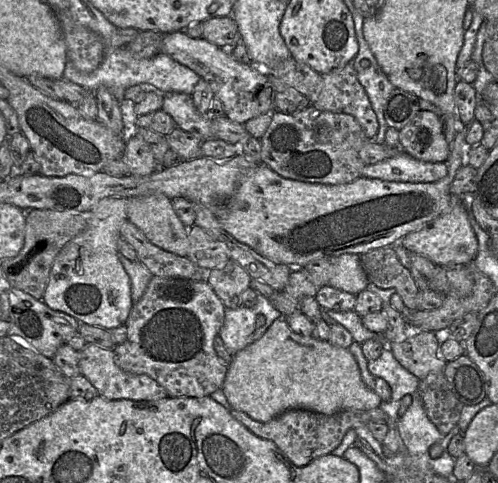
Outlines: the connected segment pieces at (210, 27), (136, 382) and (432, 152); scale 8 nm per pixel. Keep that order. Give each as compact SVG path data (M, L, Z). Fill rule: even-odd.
M232 16L215 17L202 23L202 38L221 47L222 51L228 53L233 50L239 40L243 40L238 25Z
M88 344L79 351L80 374L86 377L98 391L98 396L107 400L127 399L133 401L156 401L168 397L166 390L145 374L123 371L115 362L113 349Z
M420 110L410 123L399 130L399 146L411 157L425 162L445 162L449 156L440 117L428 110Z

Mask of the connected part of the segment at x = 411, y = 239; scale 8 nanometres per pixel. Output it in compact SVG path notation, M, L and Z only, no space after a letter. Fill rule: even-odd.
M455 202L451 210L416 231L405 235L401 245L411 253L419 254L436 266L463 266L470 264L478 252L478 240L469 221L469 212L462 202Z

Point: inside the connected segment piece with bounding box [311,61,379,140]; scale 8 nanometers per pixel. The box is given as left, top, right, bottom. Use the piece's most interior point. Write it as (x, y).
(341, 92)

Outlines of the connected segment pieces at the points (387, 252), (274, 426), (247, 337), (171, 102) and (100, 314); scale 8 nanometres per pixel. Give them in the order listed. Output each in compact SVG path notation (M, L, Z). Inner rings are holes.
M393 247L376 248L359 256L370 283L381 289L394 288L407 310L418 309L419 288L410 273L399 261Z
M379 407L371 410L341 411L333 415L303 409L290 409L266 423L256 421L239 410L232 409L230 413L253 434L273 441L288 460L298 467L305 466L320 456L330 454L340 445L350 429L367 425L369 422L387 423L387 416Z
M257 293L256 304L250 308L225 307L224 323L219 336L227 351L234 355L259 339L268 327L282 316L266 297Z
M166 93L161 108L169 114L176 127L199 134L204 140L213 139L211 116L201 114L194 106L191 95L184 93Z
M107 197L90 211L81 212L88 216L88 226L85 231L69 241L54 260L49 275L48 285L42 301L52 310L60 311L76 318L84 324L105 329L124 325L132 309L131 282L124 270L118 251L120 229L127 219L128 198Z

